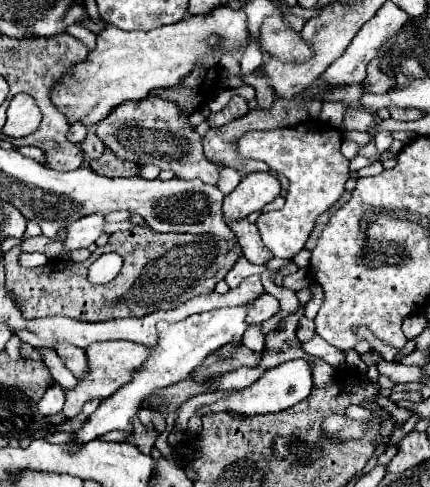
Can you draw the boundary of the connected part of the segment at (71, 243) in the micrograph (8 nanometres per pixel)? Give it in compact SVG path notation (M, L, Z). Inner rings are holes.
M102 214L84 216L78 222L72 222L70 226L66 226L66 234L62 238L64 248L68 252L78 250L78 248L88 248L104 232L104 224L106 222L104 222L104 216Z

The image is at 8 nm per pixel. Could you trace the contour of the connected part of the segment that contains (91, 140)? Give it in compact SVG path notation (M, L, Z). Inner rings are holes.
M90 130L90 132L86 134L86 138L82 140L80 148L82 148L82 152L84 152L88 158L98 158L98 156L104 152L104 142Z

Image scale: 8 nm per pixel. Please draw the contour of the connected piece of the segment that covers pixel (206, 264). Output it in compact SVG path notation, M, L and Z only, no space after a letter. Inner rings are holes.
M134 226L132 230L112 234L104 248L96 248L90 258L80 264L70 260L52 260L46 266L28 270L18 264L18 256L18 246L4 256L6 288L14 294L24 318L68 316L82 322L104 322L170 310L194 296L212 292L214 286L224 280L238 256L242 256L242 248L240 244L230 244L218 236L160 234L150 226ZM106 252L120 254L124 258L124 266L112 282L92 286L86 278L88 266Z

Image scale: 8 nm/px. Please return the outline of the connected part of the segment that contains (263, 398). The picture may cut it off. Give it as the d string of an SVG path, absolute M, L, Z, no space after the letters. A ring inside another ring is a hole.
M292 360L292 362L284 362L276 368L266 370L252 386L248 386L244 390L238 390L238 392L230 394L228 398L220 398L212 404L206 404L206 406L198 408L198 414L206 416L206 414L212 414L212 412L236 412L236 414L244 414L244 416L254 416L254 414L282 412L284 408L292 408L294 404L308 398L310 390L312 390L310 364L306 360Z

